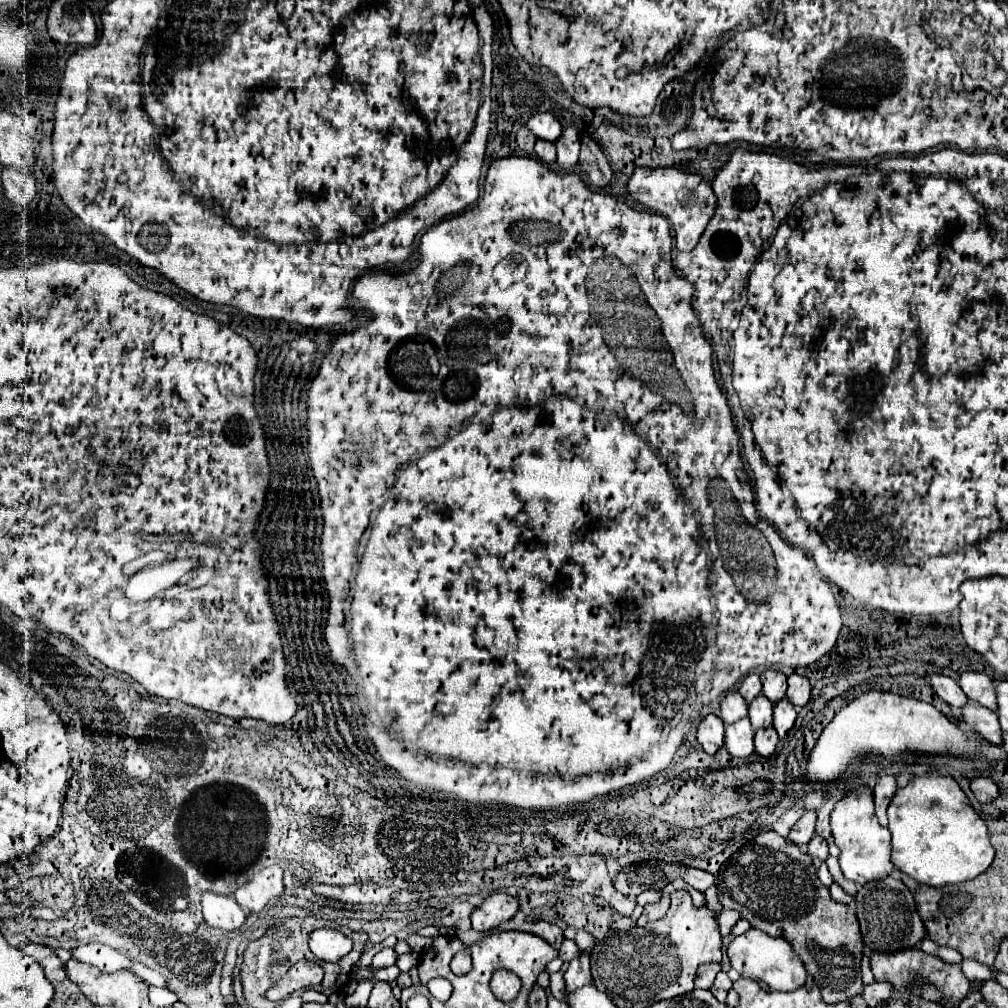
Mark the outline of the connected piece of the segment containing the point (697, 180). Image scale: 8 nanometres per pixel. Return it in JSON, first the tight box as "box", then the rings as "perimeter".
{"box":[629,167,717,251],"perimeter":[[[637,167],[629,179],[629,193],[643,207],[666,217],[671,229],[675,231],[675,245],[679,251],[695,249],[701,233],[717,209],[717,197],[711,185],[701,175],[685,173],[679,169]]]}

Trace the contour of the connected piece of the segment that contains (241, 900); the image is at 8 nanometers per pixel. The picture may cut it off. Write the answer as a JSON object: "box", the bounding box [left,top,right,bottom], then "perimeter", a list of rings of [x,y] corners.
{"box":[235,865,283,913],"perimeter":[[[279,865],[267,867],[251,881],[235,891],[235,899],[245,913],[259,913],[271,899],[283,893],[283,869]]]}

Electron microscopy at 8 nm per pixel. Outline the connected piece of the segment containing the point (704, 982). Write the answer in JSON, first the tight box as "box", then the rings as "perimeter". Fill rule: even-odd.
{"box":[695,963,721,989],"perimeter":[[[719,963],[704,964],[697,969],[697,977],[695,977],[695,987],[701,987],[701,989],[709,989],[713,985],[713,979],[715,975],[721,971],[721,965]]]}

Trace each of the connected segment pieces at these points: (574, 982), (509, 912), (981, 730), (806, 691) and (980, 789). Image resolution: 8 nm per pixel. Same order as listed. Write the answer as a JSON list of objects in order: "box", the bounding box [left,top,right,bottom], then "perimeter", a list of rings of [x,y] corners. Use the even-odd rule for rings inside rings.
[{"box":[565,951,591,989],"perimeter":[[[583,951],[577,959],[569,963],[569,969],[565,971],[565,985],[567,989],[579,989],[587,983],[591,983],[591,971],[589,971],[589,955]]]},{"box":[471,893,519,931],"perimeter":[[[493,893],[489,895],[481,907],[477,907],[471,913],[471,921],[473,921],[473,929],[475,931],[491,931],[495,929],[499,923],[509,921],[519,909],[519,901],[507,893]]]},{"box":[961,699,1001,745],"perimeter":[[[969,699],[961,709],[961,717],[969,725],[969,729],[975,731],[981,739],[985,739],[991,745],[999,745],[1001,729],[993,711]]]},{"box":[787,675,811,707],"perimeter":[[[791,675],[791,677],[789,677],[787,699],[789,699],[793,705],[803,707],[803,705],[809,701],[809,695],[811,695],[809,681],[807,681],[805,677],[801,677],[801,675]]]},{"box":[971,777,999,803],"perimeter":[[[973,777],[971,791],[979,803],[989,803],[999,795],[999,787],[995,785],[995,781],[991,777]]]}]

